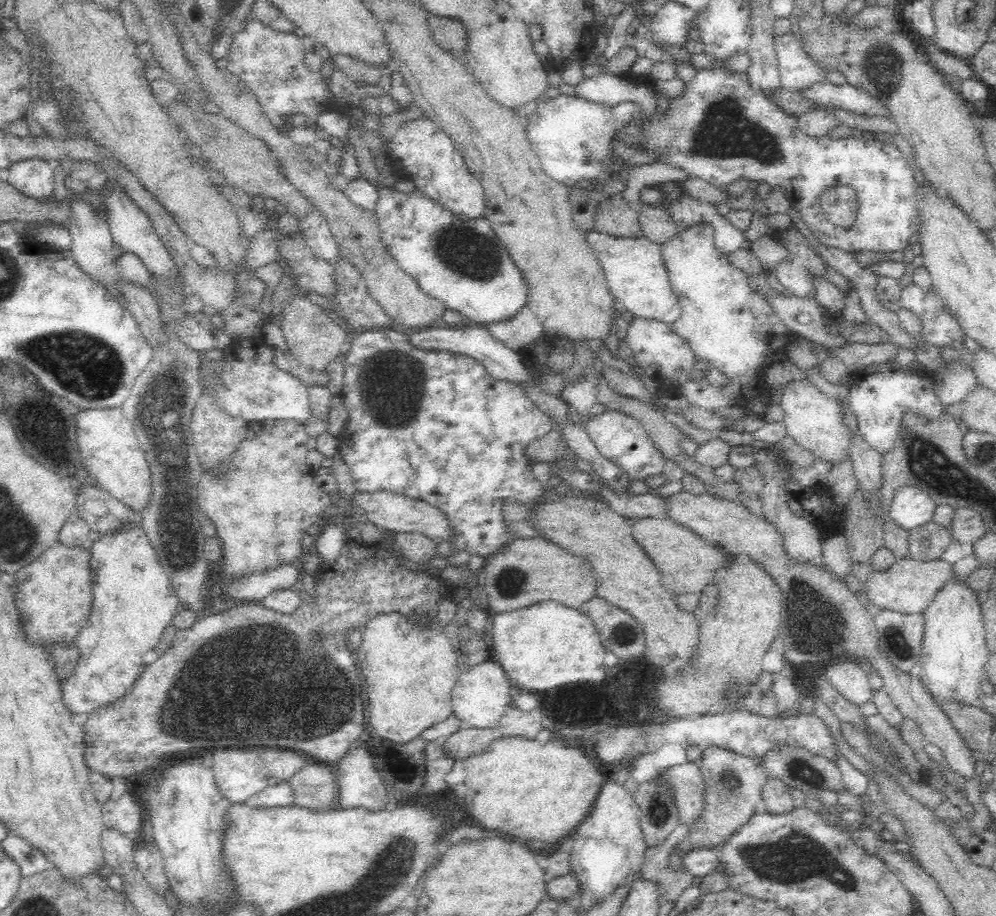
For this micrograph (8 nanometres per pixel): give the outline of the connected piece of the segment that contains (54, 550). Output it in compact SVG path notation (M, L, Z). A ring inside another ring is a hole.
M59 541L42 552L34 564L28 564L13 574L17 605L26 612L26 632L32 642L52 642L50 650L56 658L58 676L68 676L74 670L78 660L78 646L72 640L86 626L92 612L95 577L90 568L91 549L92 544L89 542L72 545Z

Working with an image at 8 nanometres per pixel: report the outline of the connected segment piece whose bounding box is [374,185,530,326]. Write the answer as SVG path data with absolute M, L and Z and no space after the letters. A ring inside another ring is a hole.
M393 186L377 187L379 199L374 211L383 230L383 240L394 250L394 257L402 265L402 269L416 279L424 293L438 297L446 303L448 309L459 312L466 320L480 322L484 326L514 321L521 316L523 308L528 306L530 300L530 285L496 236L490 221L483 216L474 220L452 216L415 189L403 191L396 190Z

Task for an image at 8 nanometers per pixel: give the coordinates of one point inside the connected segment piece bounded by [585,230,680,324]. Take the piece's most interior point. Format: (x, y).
(635, 274)

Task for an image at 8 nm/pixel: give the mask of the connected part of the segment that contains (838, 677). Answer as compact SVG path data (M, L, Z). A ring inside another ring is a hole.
M842 661L827 668L825 679L848 702L860 706L873 700L868 670L852 661Z

